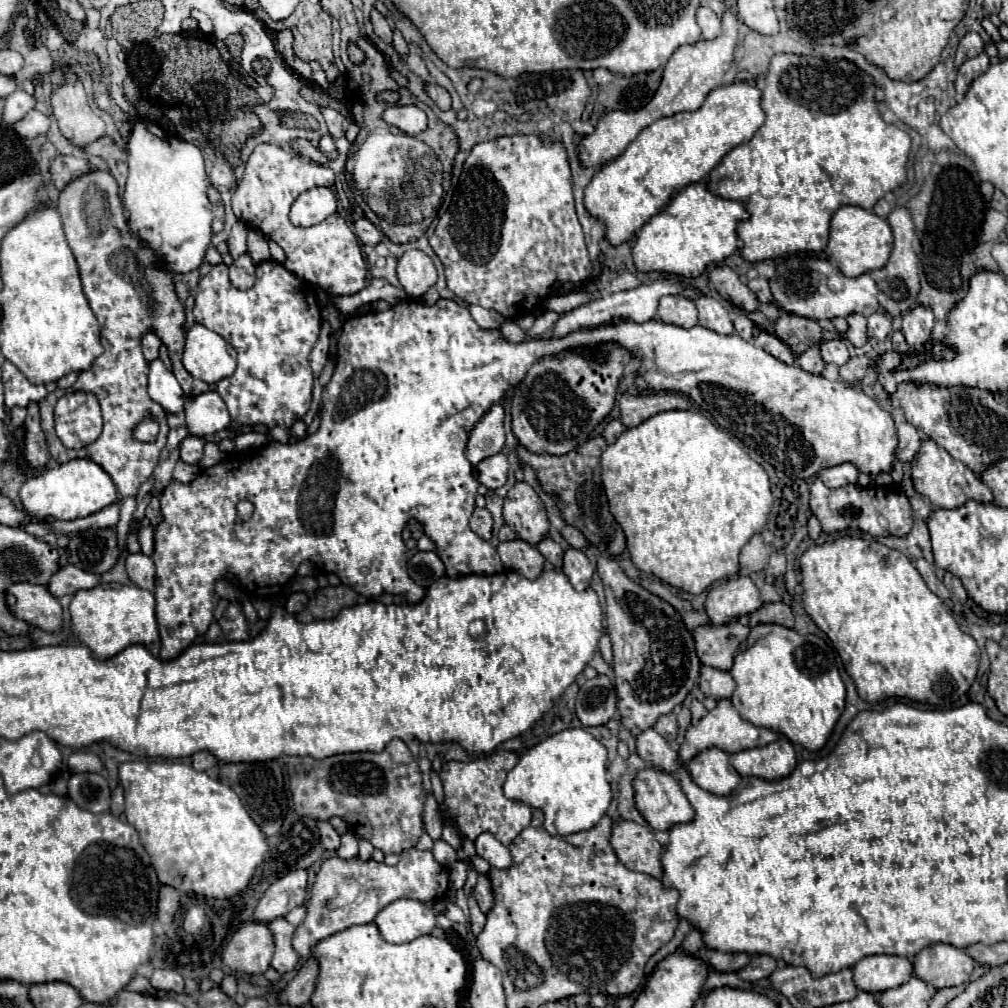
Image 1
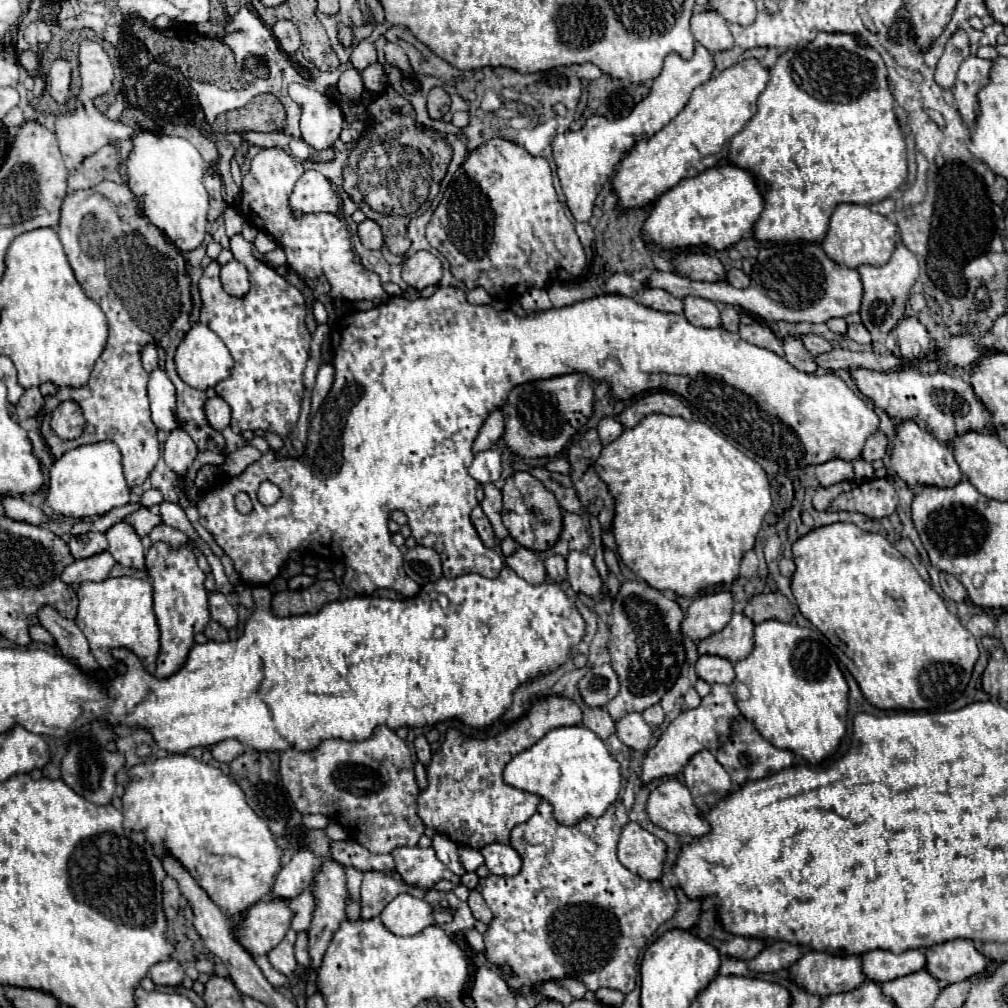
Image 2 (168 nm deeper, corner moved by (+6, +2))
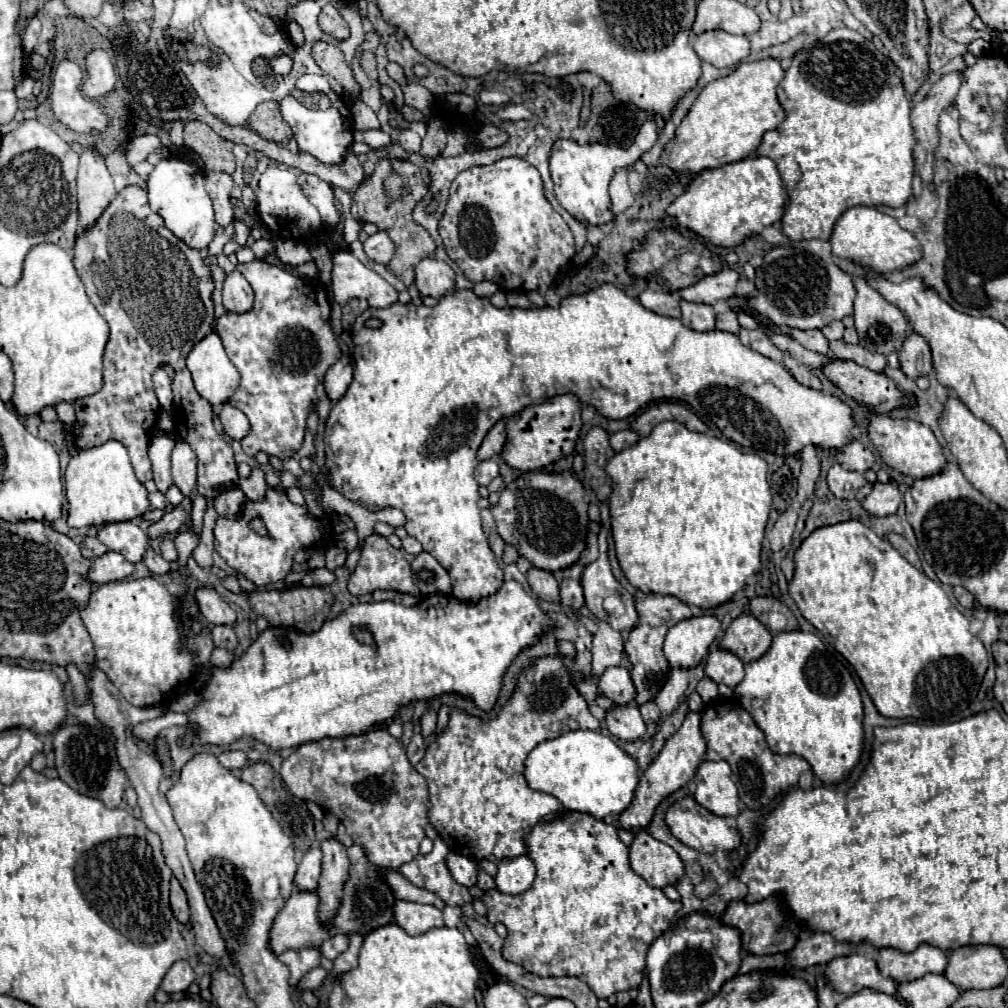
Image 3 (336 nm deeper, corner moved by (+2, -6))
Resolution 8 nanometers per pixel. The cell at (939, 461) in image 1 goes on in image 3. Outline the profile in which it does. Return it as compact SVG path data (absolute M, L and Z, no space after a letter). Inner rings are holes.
M872 411L868 415L868 437L888 467L892 467L912 479L940 473L940 469L944 467L946 455L944 455L940 443L936 441L934 433L930 431L930 427L926 427L914 419L892 419L890 415L878 415Z

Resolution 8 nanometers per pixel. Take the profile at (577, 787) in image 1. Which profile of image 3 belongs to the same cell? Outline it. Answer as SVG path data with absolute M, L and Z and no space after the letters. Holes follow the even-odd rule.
M568 731L556 739L540 743L526 759L526 781L532 789L554 795L568 811L590 813L604 819L610 813L622 813L634 799L640 771L634 757L596 731Z

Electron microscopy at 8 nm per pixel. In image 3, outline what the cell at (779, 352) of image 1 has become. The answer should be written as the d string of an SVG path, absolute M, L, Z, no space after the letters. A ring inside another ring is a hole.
M740 329L738 337L740 337L740 341L742 341L746 347L758 351L760 355L764 355L764 357L768 357L768 359L774 359L774 361L782 363L782 351L772 345L770 337L768 337L762 329L754 329L754 331L750 331L750 329Z

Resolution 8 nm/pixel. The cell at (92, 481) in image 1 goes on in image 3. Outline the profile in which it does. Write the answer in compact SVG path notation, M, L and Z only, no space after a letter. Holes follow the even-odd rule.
M114 439L98 447L74 453L74 457L66 467L64 479L66 479L66 497L70 503L68 511L70 527L102 525L104 521L130 521L134 517L142 517L150 507L148 491L144 483L136 479L126 447Z

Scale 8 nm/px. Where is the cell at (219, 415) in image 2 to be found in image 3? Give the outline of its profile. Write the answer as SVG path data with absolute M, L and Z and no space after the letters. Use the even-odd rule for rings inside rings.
M226 403L226 405L222 407L222 411L220 411L218 417L220 417L222 425L224 425L224 431L226 431L232 439L242 441L242 439L250 433L250 421L248 421L248 417L246 417L240 409L232 407L230 403Z

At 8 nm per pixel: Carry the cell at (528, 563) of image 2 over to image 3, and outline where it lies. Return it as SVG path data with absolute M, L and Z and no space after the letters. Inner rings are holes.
M532 567L528 573L526 573L526 579L532 587L532 591L544 599L544 601L552 601L552 603L558 603L560 601L560 595L558 595L558 581L556 577L550 573L550 571L544 571L544 569L538 569L538 567Z

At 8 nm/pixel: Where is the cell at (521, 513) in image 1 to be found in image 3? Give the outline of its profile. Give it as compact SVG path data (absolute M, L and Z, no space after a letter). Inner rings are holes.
M528 471L502 489L492 515L500 537L508 545L514 545L534 567L554 573L574 565L586 549L588 503L590 497L584 485L570 471Z

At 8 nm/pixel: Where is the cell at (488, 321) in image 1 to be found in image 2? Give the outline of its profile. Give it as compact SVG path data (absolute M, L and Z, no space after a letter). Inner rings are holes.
M470 289L466 299L472 305L490 305L492 303L492 297L488 293L484 293L484 289Z

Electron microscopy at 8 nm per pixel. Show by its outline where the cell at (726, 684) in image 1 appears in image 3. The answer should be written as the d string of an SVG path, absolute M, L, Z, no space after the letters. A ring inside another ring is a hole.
M720 647L710 651L704 669L712 681L728 687L736 687L744 679L744 663L732 651Z

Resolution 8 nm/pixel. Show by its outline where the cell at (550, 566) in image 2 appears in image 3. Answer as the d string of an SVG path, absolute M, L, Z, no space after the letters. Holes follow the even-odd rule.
M572 579L562 581L560 583L560 599L562 599L562 605L568 605L572 609L580 609L584 605L580 581L572 581Z

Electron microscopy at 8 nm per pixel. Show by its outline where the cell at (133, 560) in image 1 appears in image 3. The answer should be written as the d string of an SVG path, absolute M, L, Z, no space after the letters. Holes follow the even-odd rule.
M132 521L126 523L104 523L96 537L112 551L122 553L128 561L138 563L144 557L144 549L148 547L146 533Z

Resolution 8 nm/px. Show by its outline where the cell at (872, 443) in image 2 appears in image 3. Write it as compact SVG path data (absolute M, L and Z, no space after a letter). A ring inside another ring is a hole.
M852 441L848 445L844 445L838 453L838 463L844 469L852 469L858 473L864 473L872 467L872 451L860 443L860 441Z

